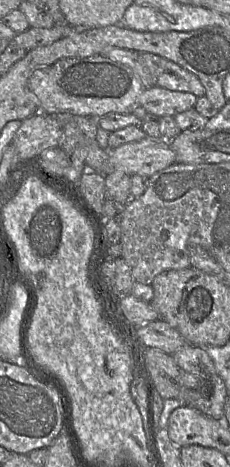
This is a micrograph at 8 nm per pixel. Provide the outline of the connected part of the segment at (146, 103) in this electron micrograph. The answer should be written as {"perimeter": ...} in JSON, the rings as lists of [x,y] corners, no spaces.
{"perimeter":[[[153,86],[146,88],[139,96],[139,112],[158,117],[174,116],[194,108],[197,98],[189,92],[171,91]]]}

